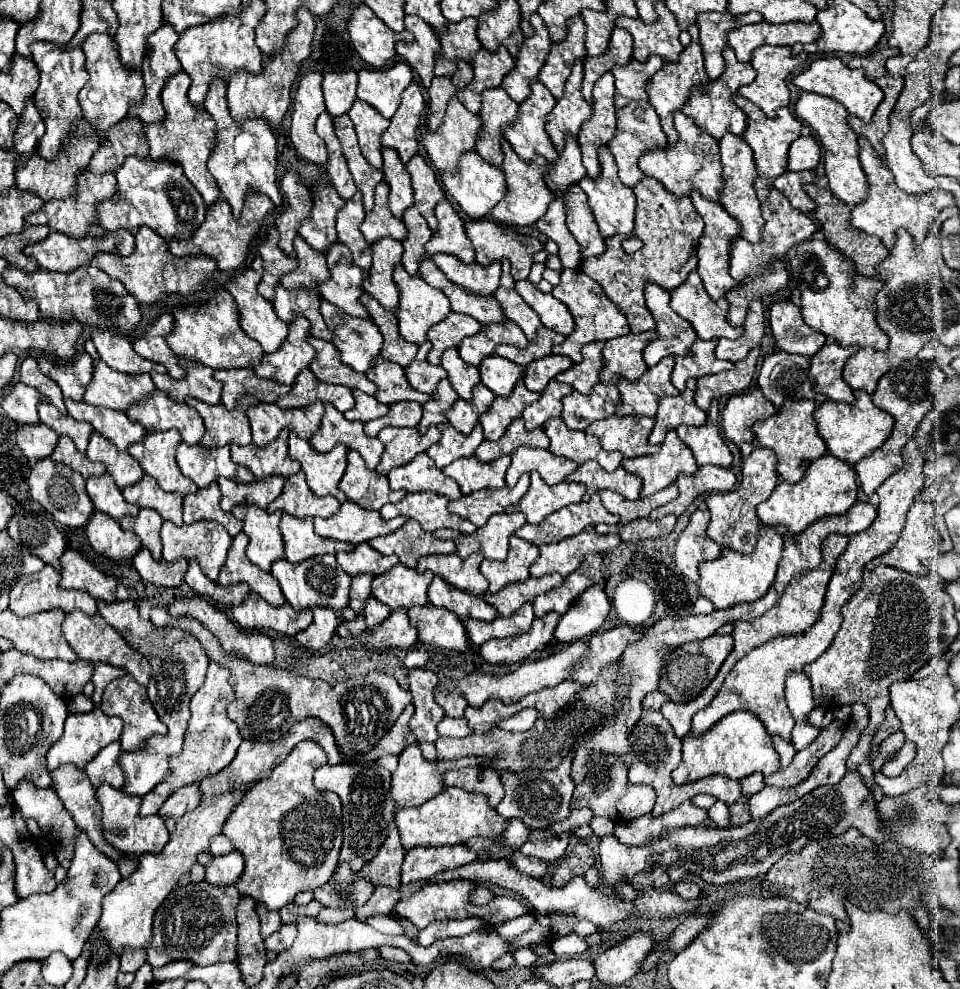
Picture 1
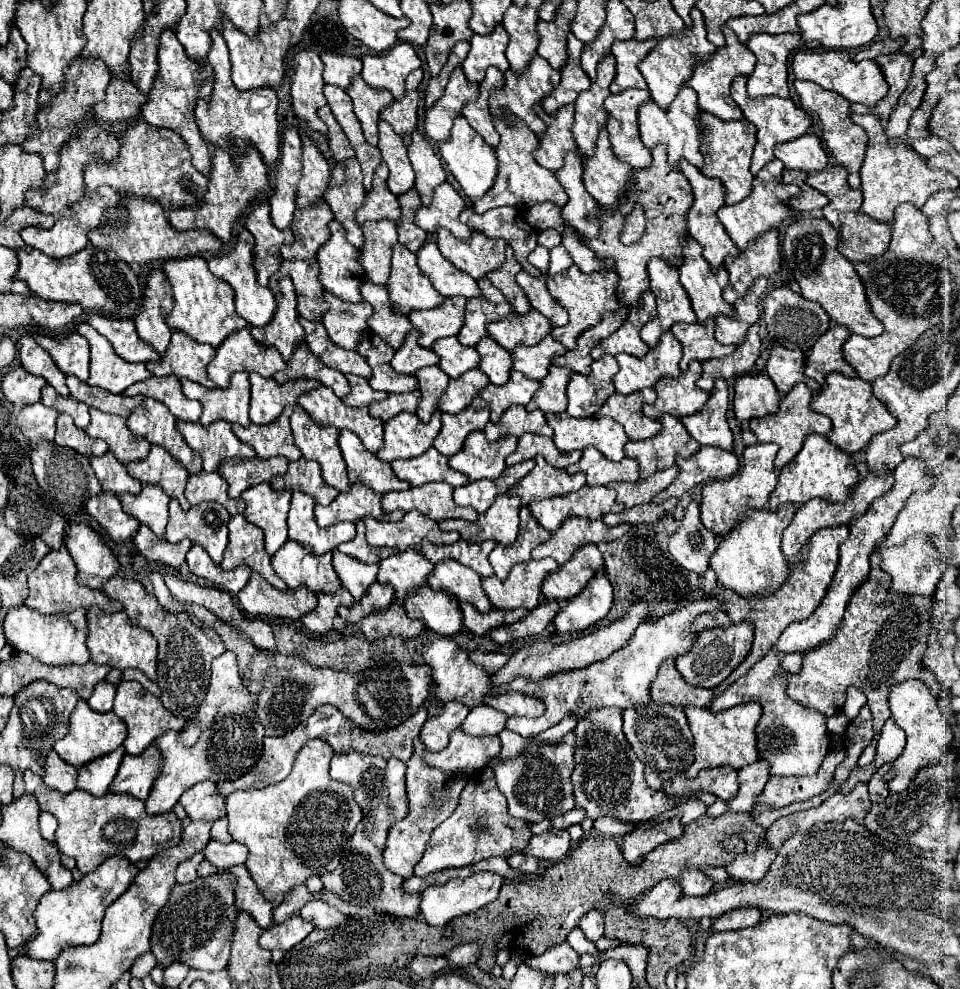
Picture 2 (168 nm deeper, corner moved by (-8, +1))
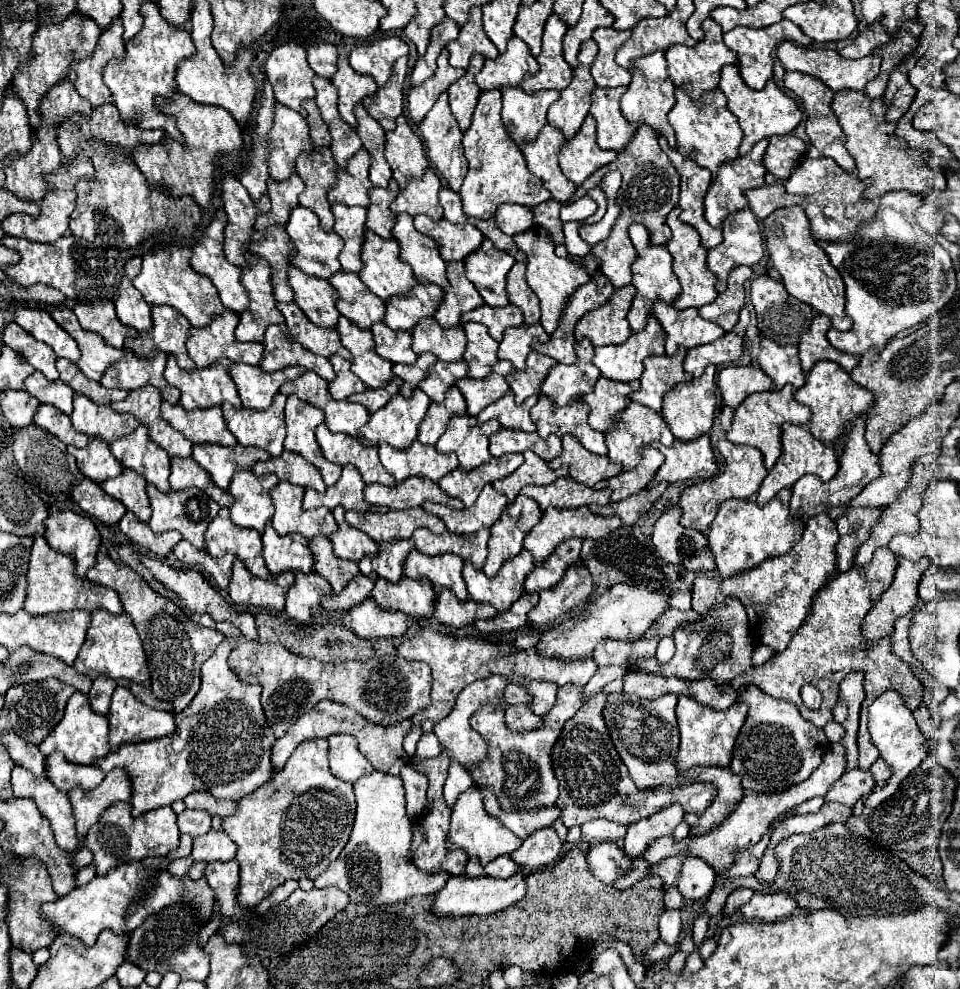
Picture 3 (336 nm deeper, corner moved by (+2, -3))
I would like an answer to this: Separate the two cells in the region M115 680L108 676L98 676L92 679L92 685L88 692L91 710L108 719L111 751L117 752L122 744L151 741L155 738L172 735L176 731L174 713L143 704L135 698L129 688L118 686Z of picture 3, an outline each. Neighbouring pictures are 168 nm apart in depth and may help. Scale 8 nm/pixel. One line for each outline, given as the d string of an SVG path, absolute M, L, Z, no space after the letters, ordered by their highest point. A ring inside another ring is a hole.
M98 676L92 679L92 685L88 692L88 702L93 712L107 717L112 694L118 686L115 680L108 676Z
M116 686L106 718L109 722L109 741L113 752L117 752L122 744L151 741L155 738L172 735L176 731L174 713L143 704L135 698L129 688L123 686Z

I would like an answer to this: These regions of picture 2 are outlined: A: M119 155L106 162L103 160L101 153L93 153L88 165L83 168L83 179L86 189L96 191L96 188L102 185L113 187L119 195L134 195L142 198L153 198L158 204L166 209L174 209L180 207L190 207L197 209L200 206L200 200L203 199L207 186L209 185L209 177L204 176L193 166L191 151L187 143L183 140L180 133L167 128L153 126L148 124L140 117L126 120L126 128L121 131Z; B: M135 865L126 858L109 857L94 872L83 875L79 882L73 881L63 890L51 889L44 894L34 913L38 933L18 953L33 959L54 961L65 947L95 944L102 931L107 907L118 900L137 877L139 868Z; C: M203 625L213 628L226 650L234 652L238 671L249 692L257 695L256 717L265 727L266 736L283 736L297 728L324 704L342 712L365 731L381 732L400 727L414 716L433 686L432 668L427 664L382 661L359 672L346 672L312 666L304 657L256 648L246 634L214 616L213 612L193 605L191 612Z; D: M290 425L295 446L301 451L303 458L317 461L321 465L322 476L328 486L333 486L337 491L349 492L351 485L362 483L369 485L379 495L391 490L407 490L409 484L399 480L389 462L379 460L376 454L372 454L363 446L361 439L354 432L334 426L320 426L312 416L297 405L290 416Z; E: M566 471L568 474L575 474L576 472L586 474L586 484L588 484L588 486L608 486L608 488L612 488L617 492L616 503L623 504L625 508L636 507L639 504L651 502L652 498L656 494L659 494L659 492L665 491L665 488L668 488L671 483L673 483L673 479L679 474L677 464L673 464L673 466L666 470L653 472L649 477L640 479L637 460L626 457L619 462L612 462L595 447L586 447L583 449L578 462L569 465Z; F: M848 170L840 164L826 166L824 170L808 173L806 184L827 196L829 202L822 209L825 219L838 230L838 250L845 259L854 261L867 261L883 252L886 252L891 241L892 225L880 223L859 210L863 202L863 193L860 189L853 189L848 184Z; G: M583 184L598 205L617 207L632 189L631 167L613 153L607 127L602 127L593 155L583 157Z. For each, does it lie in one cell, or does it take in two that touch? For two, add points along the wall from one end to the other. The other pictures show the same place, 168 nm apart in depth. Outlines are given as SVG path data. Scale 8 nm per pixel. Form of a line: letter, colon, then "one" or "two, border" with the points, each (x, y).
A: one
B: one
C: one
D: two, border (340, 430), (336, 444), (351, 484)
E: two, border (640, 479), (634, 481), (610, 481), (606, 485)
F: one
G: one

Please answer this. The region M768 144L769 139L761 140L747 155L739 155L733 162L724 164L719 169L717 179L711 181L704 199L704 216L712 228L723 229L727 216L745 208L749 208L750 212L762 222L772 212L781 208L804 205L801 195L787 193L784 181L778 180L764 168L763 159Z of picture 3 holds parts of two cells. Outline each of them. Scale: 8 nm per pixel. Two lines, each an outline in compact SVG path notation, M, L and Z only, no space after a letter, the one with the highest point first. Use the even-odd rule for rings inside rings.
M769 139L761 140L747 155L739 155L733 162L724 164L719 169L717 179L711 181L704 199L704 216L712 228L723 229L723 223L727 216L749 208L749 199L746 193L754 188L765 187L765 175L768 172L764 168L763 159L768 144Z
M770 173L765 175L765 187L751 189L746 196L749 199L750 212L760 222L781 208L804 205L801 195L787 193L784 181L778 180Z

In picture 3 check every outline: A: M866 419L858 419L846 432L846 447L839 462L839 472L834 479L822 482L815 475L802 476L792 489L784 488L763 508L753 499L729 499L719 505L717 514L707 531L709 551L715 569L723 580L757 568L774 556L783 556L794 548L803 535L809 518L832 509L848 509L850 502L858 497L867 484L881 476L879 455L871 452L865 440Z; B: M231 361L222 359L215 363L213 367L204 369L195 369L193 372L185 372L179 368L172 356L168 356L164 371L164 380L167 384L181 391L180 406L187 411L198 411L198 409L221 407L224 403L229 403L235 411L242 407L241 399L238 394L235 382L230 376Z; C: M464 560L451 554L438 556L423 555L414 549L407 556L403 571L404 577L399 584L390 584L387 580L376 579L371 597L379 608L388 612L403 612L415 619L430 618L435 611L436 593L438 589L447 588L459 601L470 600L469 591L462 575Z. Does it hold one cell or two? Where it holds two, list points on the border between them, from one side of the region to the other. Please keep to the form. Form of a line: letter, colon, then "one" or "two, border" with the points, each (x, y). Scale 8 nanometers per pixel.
A: two, border (791, 489), (788, 513), (797, 518), (804, 526)
B: one
C: two, border (404, 576), (412, 579), (425, 579), (436, 590)

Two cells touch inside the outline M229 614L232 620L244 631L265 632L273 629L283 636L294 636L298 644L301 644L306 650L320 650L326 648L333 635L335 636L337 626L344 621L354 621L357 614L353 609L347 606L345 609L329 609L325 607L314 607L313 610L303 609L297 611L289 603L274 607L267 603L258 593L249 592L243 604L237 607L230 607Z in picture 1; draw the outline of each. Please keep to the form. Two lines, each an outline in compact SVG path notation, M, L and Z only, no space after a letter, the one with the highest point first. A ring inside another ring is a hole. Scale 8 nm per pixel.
M249 592L243 604L230 607L232 620L244 631L265 632L273 629L283 636L295 636L313 622L312 610L297 611L289 603L274 607L258 593Z
M347 606L345 609L329 609L325 607L314 607L313 622L307 629L297 633L295 640L306 650L320 650L326 648L333 635L335 636L337 626L344 621L354 621L357 614Z

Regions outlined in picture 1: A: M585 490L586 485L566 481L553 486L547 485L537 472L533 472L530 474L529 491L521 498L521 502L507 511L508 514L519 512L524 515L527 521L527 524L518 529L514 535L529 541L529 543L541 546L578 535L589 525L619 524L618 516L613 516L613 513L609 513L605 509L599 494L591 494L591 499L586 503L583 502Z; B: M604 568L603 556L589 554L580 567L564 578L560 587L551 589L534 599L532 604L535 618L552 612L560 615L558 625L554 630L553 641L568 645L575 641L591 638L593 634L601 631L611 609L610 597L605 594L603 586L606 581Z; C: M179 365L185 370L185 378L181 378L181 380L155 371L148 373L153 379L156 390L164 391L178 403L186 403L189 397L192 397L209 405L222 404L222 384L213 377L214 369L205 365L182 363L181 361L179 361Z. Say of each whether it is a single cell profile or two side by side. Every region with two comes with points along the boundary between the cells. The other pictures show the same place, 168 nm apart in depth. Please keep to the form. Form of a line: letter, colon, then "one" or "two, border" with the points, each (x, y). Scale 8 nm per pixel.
A: two, border (582, 501), (566, 504), (555, 512), (548, 514), (537, 524), (527, 523)
B: two, border (602, 585), (598, 583), (589, 586), (560, 616)
C: one

